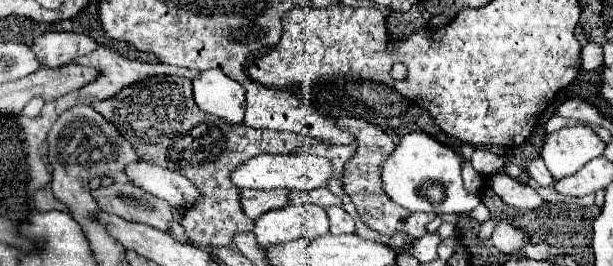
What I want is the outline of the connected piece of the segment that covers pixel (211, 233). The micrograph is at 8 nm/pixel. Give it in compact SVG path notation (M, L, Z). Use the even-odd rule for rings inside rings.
M180 76L148 78L124 88L114 98L94 102L92 106L134 144L144 162L176 170L196 182L202 192L202 200L196 206L186 208L180 224L184 226L186 236L198 244L236 248L232 236L236 232L250 232L254 226L240 208L240 190L232 186L228 172L232 172L240 162L260 154L288 154L314 144L312 140L296 138L296 134L262 128L256 130L250 126L228 126L210 114L202 114L192 98L192 82Z

